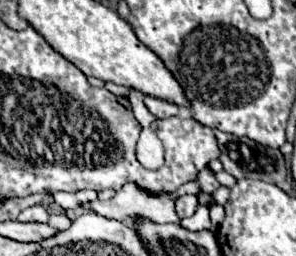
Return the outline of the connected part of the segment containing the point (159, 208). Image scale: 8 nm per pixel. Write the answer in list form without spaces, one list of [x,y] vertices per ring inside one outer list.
[[[125,184],[115,194],[115,198],[107,202],[93,200],[93,202],[81,204],[81,208],[101,214],[105,218],[117,218],[117,220],[125,220],[127,216],[139,214],[159,224],[167,224],[167,222],[177,226],[181,224],[179,216],[175,214],[173,198],[153,198],[153,194],[145,194],[145,190],[137,190],[137,186],[133,184]]]

